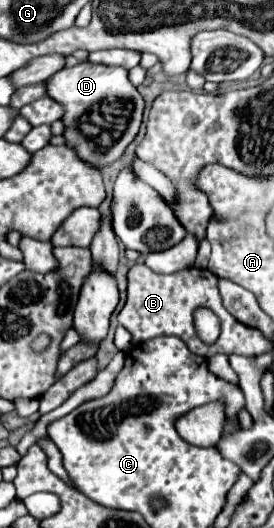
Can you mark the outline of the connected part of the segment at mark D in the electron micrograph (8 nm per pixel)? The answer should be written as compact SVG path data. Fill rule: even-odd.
M79 64L73 68L63 68L57 72L57 76L51 76L47 80L47 94L53 100L59 100L65 108L63 124L65 124L65 138L67 146L75 148L81 160L87 160L89 164L95 164L97 168L113 164L125 148L133 142L141 128L145 100L139 94L139 90L129 82L129 72L121 66L103 66L103 64ZM107 98L119 98L119 100L107 100ZM91 116L97 116L97 134L89 134L81 128L81 124L87 126L87 120Z

